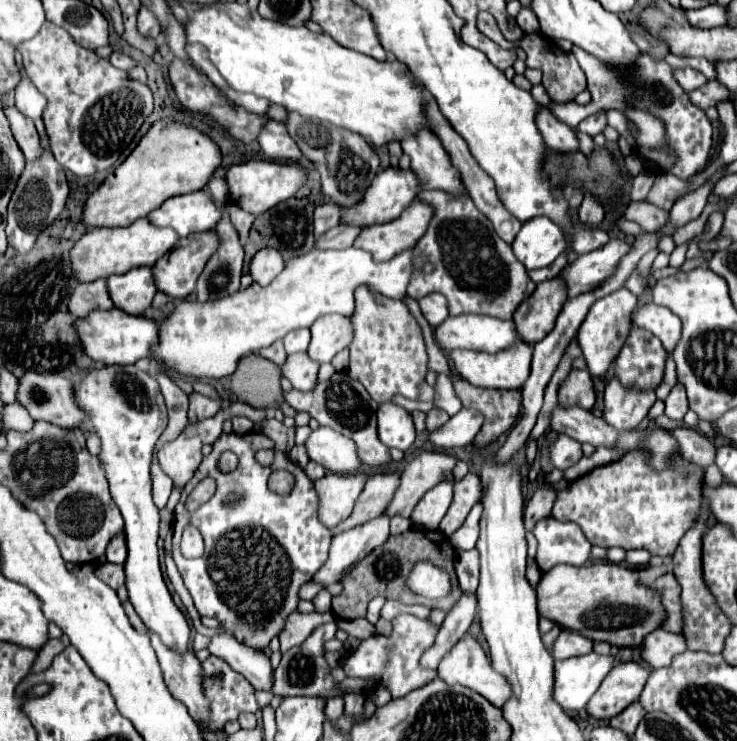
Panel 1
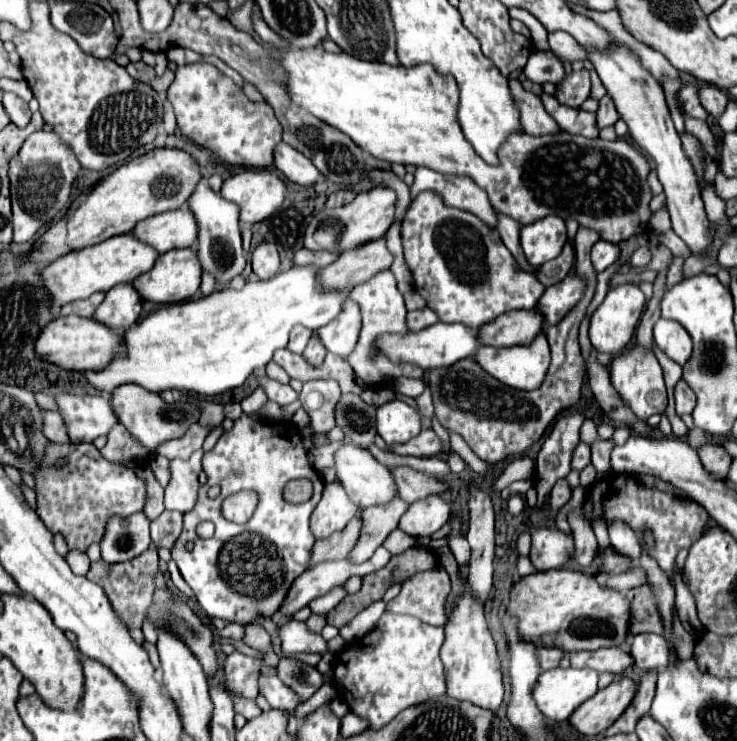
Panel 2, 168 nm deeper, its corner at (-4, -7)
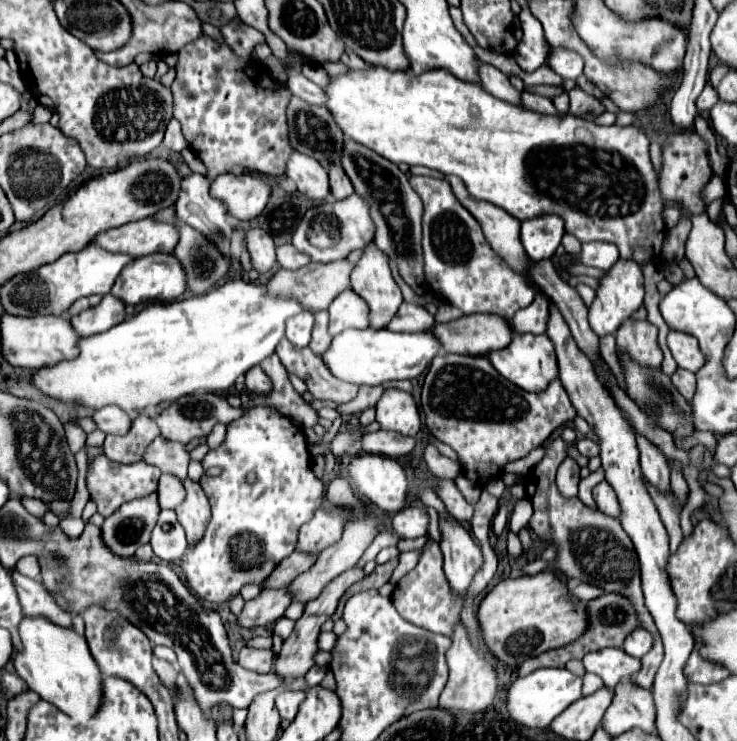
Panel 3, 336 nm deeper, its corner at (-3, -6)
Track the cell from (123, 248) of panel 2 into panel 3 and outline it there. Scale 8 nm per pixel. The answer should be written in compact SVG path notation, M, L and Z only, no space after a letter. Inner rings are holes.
M95 244L85 246L79 252L69 252L63 254L59 260L51 264L43 264L31 272L17 274L9 282L1 286L1 304L7 314L13 316L35 316L35 314L53 314L61 316L67 312L67 308L91 294L109 294L115 278L119 276L119 270L127 266L127 260L133 260L125 254L113 254L107 252Z

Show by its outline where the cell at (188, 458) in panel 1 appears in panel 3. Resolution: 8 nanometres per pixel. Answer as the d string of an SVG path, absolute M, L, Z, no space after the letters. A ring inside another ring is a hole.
M185 480L183 484L187 488L187 498L175 512L177 512L179 524L185 530L189 546L195 546L207 530L207 524L211 520L211 510L209 510L207 496L203 494L199 484L195 484L191 480Z

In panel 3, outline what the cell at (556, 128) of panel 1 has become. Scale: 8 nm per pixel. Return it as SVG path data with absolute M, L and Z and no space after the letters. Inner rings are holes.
M477 58L477 66L479 66L479 80L481 80L481 86L495 98L501 98L501 100L507 100L507 102L513 102L517 106L521 106L521 92L515 90L511 84L509 84L509 78L497 70L495 66L487 64L487 62L481 62Z

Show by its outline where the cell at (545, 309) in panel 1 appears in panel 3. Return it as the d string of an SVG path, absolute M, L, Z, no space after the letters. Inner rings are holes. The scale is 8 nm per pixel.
M471 314L471 316L461 316L457 320L445 322L445 324L435 324L431 328L433 336L441 342L445 352L451 354L471 354L471 356L487 356L489 352L503 350L511 342L511 326L505 318L499 318L495 314Z

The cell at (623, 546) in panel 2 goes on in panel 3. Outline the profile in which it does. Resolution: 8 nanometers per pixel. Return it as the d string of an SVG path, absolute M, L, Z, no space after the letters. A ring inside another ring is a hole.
M605 480L593 488L593 500L601 512L611 514L611 516L619 516L619 502L615 498L615 492L611 490L611 486Z

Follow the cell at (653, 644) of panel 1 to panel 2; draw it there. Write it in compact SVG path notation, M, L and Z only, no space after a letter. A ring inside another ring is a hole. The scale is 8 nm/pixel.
M648 633L634 635L632 657L640 671L644 671L644 673L660 671L660 669L668 667L668 663L670 663L668 641L660 635L648 635Z

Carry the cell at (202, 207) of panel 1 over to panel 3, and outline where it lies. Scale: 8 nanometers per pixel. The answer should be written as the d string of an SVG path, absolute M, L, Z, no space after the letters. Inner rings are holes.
M143 218L137 222L129 222L125 226L105 230L91 240L91 244L101 246L109 252L127 254L131 258L149 256L155 252L171 252L179 242L179 232L171 224L155 222L151 218Z

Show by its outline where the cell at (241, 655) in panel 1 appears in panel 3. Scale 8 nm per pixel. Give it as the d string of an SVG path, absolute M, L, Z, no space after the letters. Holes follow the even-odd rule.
M285 692L285 694L279 694L277 696L277 708L281 712L281 718L283 720L293 720L297 716L297 710L299 710L299 704L303 702L303 696L305 692Z

